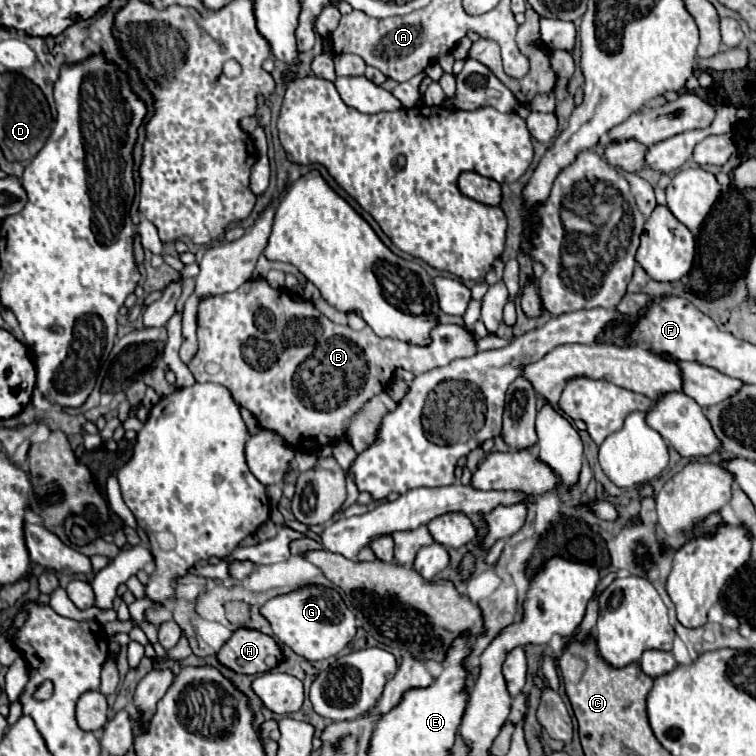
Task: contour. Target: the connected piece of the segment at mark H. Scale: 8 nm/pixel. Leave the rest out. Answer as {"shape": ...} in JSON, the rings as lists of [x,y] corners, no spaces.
{"shape":[[[238,628],[218,650],[218,660],[240,674],[262,674],[276,668],[284,656],[272,636],[252,628]]]}

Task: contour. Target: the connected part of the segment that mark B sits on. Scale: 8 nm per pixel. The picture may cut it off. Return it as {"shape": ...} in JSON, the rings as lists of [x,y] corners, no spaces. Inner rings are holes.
{"shape":[[[258,278],[258,280],[248,280],[248,282],[244,282],[244,284],[242,284],[238,290],[234,290],[234,292],[226,292],[226,294],[220,294],[220,296],[210,296],[210,298],[206,298],[206,300],[200,300],[200,304],[198,304],[198,352],[196,352],[196,356],[190,360],[188,368],[190,368],[190,372],[194,374],[196,382],[214,382],[214,384],[226,386],[226,388],[230,390],[230,394],[234,396],[234,400],[236,400],[238,404],[242,404],[244,408],[248,408],[248,410],[254,414],[254,418],[258,420],[258,424],[260,424],[262,428],[266,428],[266,430],[270,430],[270,432],[282,436],[290,448],[294,448],[294,450],[316,450],[316,448],[320,448],[320,446],[334,444],[336,440],[350,440],[350,438],[348,438],[348,426],[350,426],[352,416],[354,416],[372,396],[382,394],[382,392],[388,388],[388,384],[390,384],[390,380],[392,380],[392,376],[394,376],[394,372],[396,372],[398,368],[404,368],[404,370],[410,370],[410,372],[414,372],[414,374],[420,374],[420,372],[428,372],[428,370],[432,370],[432,368],[436,368],[436,366],[446,366],[446,364],[452,362],[454,358],[472,356],[472,354],[476,354],[476,352],[478,352],[478,348],[476,348],[476,338],[474,338],[474,334],[472,334],[470,330],[462,328],[462,326],[456,326],[456,324],[436,324],[436,326],[432,328],[432,332],[430,332],[430,344],[428,344],[428,346],[406,344],[406,342],[394,340],[394,338],[380,338],[380,336],[374,334],[374,330],[372,330],[370,326],[366,326],[366,328],[360,330],[360,332],[354,332],[354,330],[348,328],[348,326],[340,326],[340,324],[330,322],[322,312],[318,312],[318,310],[314,308],[312,302],[308,302],[308,300],[294,300],[288,290],[284,290],[284,288],[272,288],[264,278]],[[352,398],[356,398],[356,408],[348,408],[348,400],[352,400]]]}

